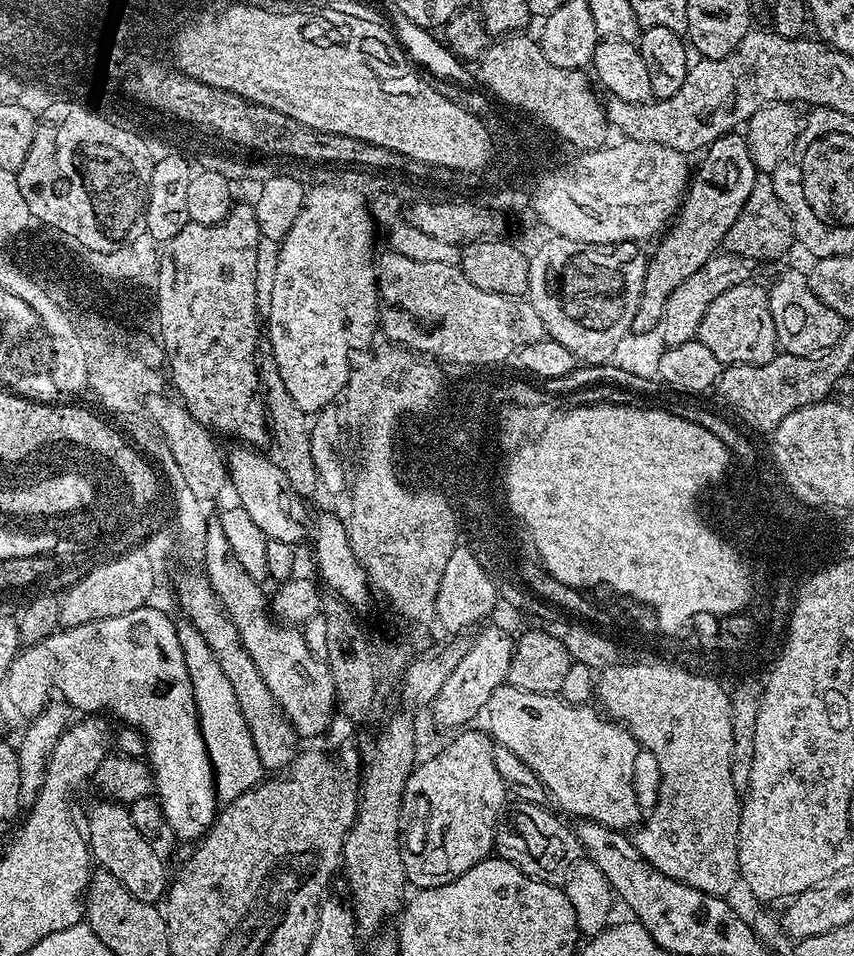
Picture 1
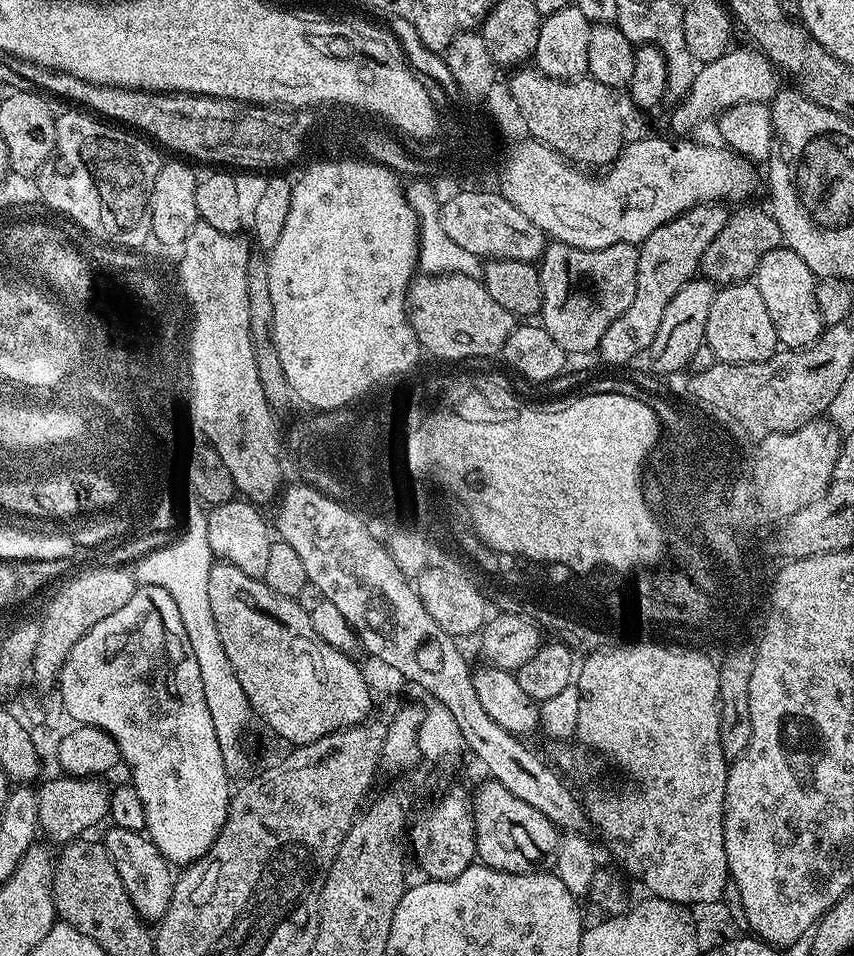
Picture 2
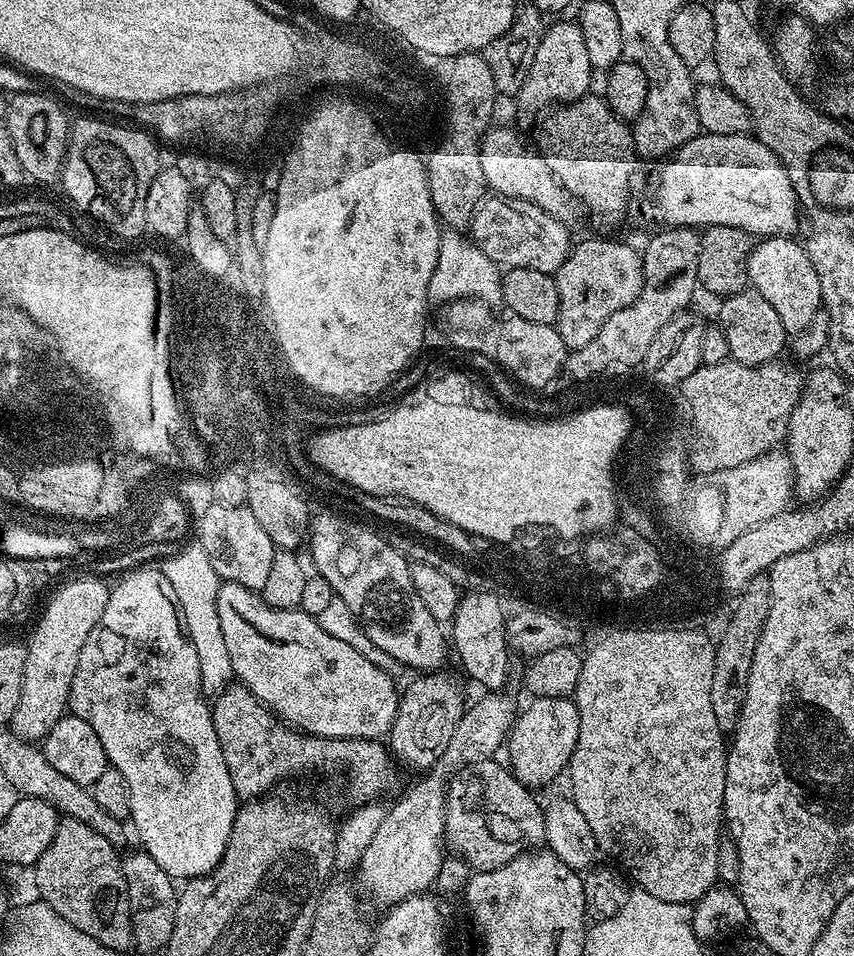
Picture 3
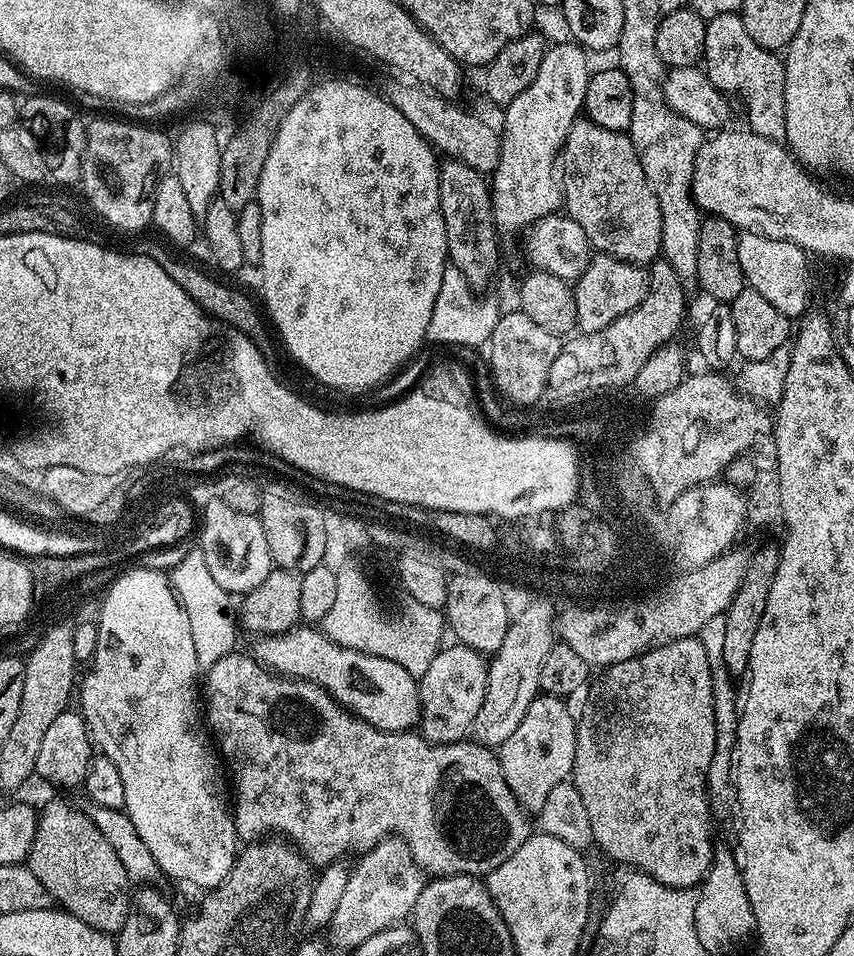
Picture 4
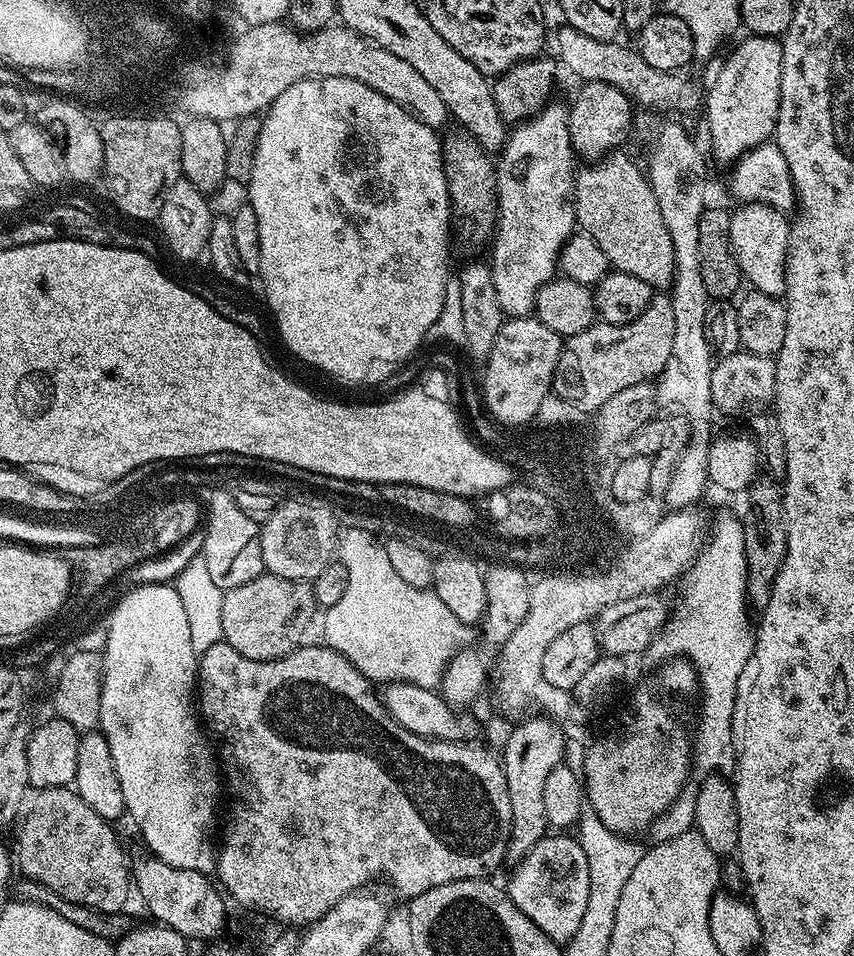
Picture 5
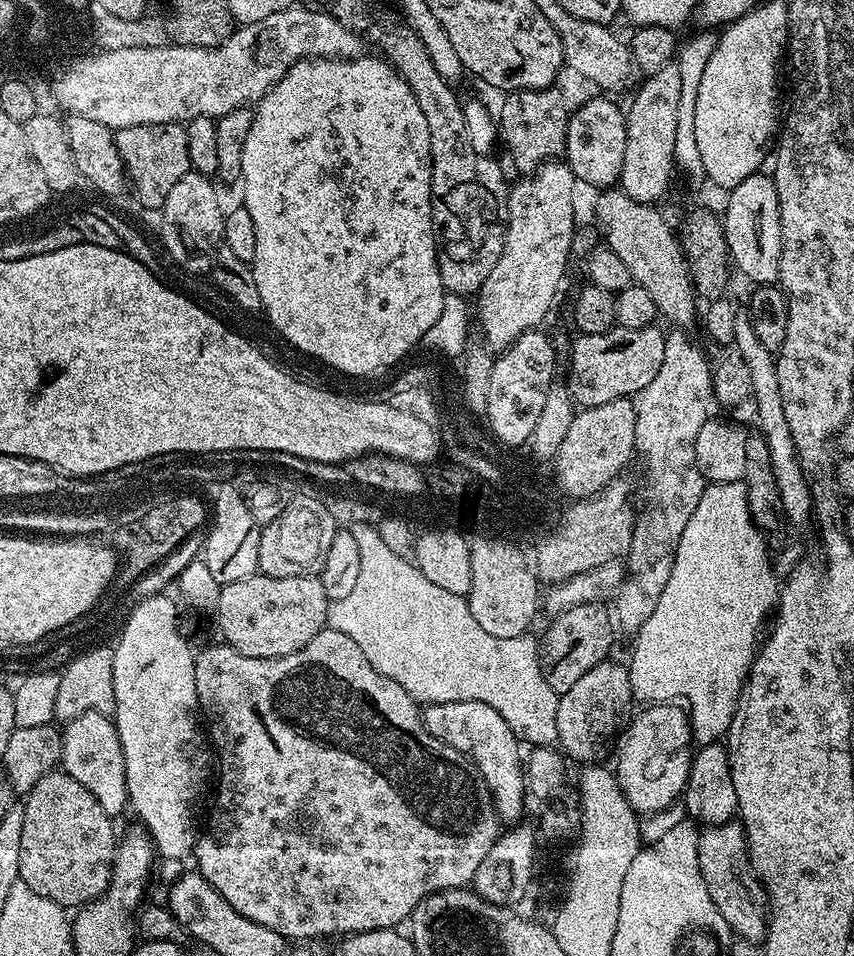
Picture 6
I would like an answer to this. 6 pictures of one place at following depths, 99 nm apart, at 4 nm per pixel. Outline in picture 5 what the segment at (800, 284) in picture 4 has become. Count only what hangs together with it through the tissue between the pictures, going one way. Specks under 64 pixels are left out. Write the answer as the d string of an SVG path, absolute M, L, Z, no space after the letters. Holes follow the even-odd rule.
M745 204L739 205L740 209L732 212L730 222L730 242L732 243L732 253L740 267L741 277L748 280L753 289L762 294L783 297L784 287L786 286L786 250L788 249L788 229L789 221L785 213L777 211L765 204Z

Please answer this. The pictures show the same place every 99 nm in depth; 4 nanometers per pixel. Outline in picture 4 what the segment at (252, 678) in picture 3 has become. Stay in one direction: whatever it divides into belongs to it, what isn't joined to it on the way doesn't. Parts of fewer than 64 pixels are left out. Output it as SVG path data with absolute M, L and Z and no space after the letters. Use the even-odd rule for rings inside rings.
M297 626L277 636L261 636L255 642L257 644L254 655L259 664L271 668L280 676L290 676L293 680L308 680L311 684L317 684L319 688L325 688L340 703L341 708L348 709L359 720L370 722L370 726L378 730L407 732L415 729L420 723L417 677L410 675L402 666L398 666L398 662L390 662L390 658L378 658L374 654L338 646L316 626Z

